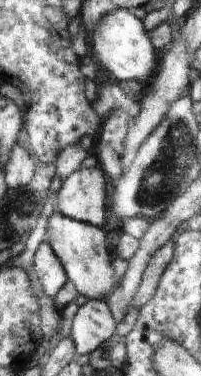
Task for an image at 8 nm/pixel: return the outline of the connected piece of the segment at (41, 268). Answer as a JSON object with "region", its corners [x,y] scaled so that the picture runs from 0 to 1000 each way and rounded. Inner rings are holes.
{"region":[[[249,638],[214,646],[184,670],[179,729],[229,785],[259,793],[284,790],[294,774],[343,753],[343,726]]]}

